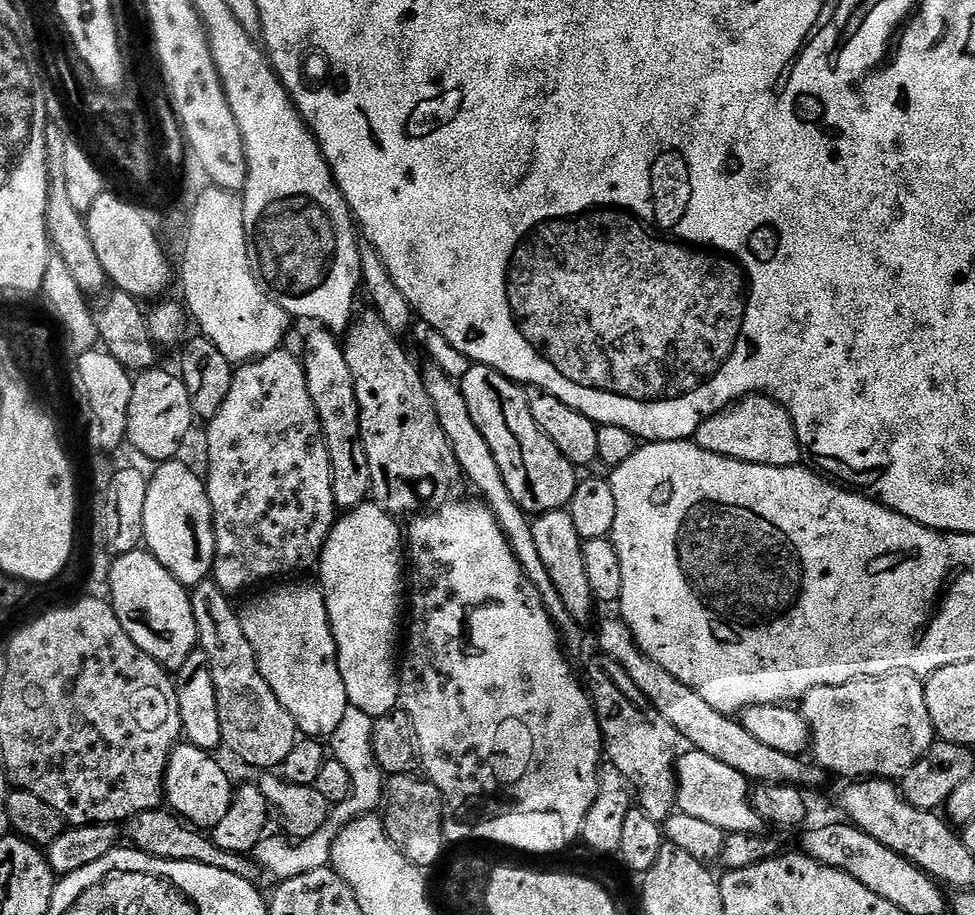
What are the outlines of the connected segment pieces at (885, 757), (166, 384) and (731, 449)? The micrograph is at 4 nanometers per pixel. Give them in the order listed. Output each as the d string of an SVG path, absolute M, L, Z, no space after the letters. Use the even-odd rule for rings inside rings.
M912 672L863 676L838 686L818 686L799 701L798 710L808 723L815 763L825 773L848 776L844 778L899 781L937 739L926 706L924 680Z
M163 366L148 368L132 381L126 440L146 459L156 460L155 462L179 457L180 447L183 446L184 439L194 423L190 394L186 394L183 379L175 371L172 372L167 372Z
M763 394L744 396L721 412L707 416L698 426L694 443L702 450L758 466L795 468L802 457L800 439L790 414L772 397Z

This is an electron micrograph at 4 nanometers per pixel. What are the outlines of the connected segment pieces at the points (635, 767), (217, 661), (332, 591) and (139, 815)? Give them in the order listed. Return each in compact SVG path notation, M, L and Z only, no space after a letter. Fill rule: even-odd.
M596 654L589 662L586 684L590 689L596 716L600 719L600 735L607 763L628 779L638 807L646 810L654 822L663 825L677 811L674 769L678 759L676 743L681 743L682 737L648 701L646 694L638 690L634 678L630 678L630 674L626 674L626 670L622 670L622 666L618 666L618 662L609 656Z
M209 578L191 589L194 622L200 635L199 651L210 658L214 674L214 690L218 694L218 718L222 722L223 747L229 748L238 759L252 768L276 770L283 765L286 754L294 750L298 729L294 718L278 702L274 690L262 678L254 654L254 646L242 634L242 622L237 605L232 605L229 593Z
M359 504L333 524L318 561L318 584L324 594L349 705L373 718L392 712L400 702L396 635L402 632L400 591L406 588L406 536L396 524L397 517L380 504Z
M163 807L151 808L145 812L137 812L130 821L132 827L131 843L141 852L157 856L163 860L189 860L206 866L214 866L226 870L230 874L238 874L244 880L252 880L254 864L247 855L234 852L224 852L217 846L215 839L208 840L203 831L195 824L189 823L182 816Z

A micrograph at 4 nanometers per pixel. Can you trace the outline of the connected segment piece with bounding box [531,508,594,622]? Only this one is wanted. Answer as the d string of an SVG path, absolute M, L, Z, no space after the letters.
M559 508L553 512L539 513L531 521L534 534L534 546L538 546L538 558L542 558L542 566L550 574L566 610L572 619L577 622L585 622L592 616L592 604L594 597L590 590L590 578L586 578L586 562L582 562L582 550L584 541L581 540L577 528L574 526L574 518L571 511Z

